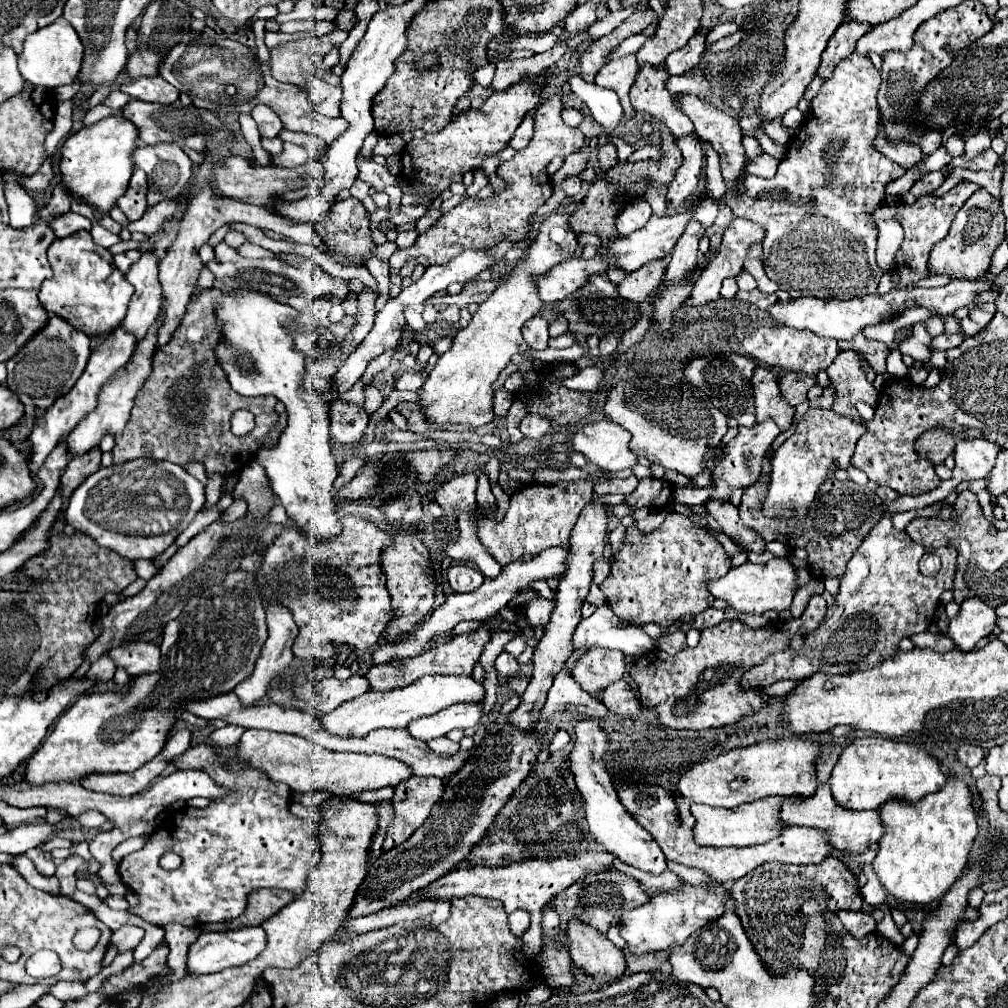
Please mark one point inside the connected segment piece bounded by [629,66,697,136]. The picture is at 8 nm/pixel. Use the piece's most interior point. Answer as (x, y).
(649, 96)

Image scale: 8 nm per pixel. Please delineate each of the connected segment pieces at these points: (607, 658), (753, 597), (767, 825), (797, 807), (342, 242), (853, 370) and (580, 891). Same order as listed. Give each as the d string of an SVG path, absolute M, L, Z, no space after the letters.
M589 648L577 666L571 670L571 676L593 696L599 696L599 690L609 682L617 682L625 672L625 656L621 650L607 648Z
M773 558L765 564L753 564L745 562L741 566L733 566L723 578L707 580L707 590L713 594L713 598L721 598L729 604L729 608L745 614L763 614L765 610L787 610L791 606L791 600L795 596L795 580L797 572L787 562L787 558Z
M763 798L757 802L749 802L749 804L741 804L737 808L725 810L725 808L713 808L713 806L705 806L705 804L693 804L691 806L691 814L695 816L695 826L693 826L693 834L695 834L695 842L699 846L749 846L749 844L757 844L757 842L767 842L769 838L775 838L775 834L781 834L781 830L777 830L777 826L773 826L773 814L777 814L777 802L781 802L781 798Z
M819 784L813 796L807 798L799 798L799 800L783 800L781 810L779 810L779 822L783 826L809 826L809 828L817 828L825 834L825 840L841 852L849 852L849 854L861 854L865 852L865 848L869 848L871 844L879 842L879 838L883 836L883 826L881 826L881 818L877 814L877 810L845 810L839 808L833 800L833 794L829 790L829 784Z
M357 198L337 202L325 222L315 224L319 236L329 244L331 258L343 266L355 266L351 258L367 258L371 248L369 212Z
M843 350L833 360L833 364L825 370L835 390L835 400L831 410L839 416L851 418L857 424L861 424L863 420L855 408L855 402L863 401L875 407L879 398L879 390L873 384L869 384L865 378L863 362L865 356L861 352Z
M609 870L609 872L599 872L599 874L587 874L585 878L579 878L575 884L571 884L569 888L565 888L563 892L559 892L557 896L551 898L551 906L557 910L559 914L559 942L569 946L567 940L567 924L571 918L595 928L599 934L607 934L607 928L621 924L621 918L627 910L631 908L639 908L649 900L647 892L641 888L641 884L617 870Z

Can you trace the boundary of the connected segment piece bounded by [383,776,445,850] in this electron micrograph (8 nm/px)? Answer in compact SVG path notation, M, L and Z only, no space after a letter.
M413 776L401 782L401 786L395 788L395 820L393 826L389 826L383 850L391 850L393 846L405 842L429 818L431 808L443 796L443 790L445 786L441 778Z

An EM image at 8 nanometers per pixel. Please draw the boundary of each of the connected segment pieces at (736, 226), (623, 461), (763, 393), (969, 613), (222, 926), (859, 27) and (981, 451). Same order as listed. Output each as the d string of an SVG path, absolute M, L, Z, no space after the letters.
M733 220L729 224L729 228L725 230L723 234L723 240L721 240L721 246L715 254L715 258L709 262L707 268L701 270L701 274L695 278L695 284L693 284L693 290L689 294L689 298L685 300L685 306L705 306L709 302L715 302L719 298L719 290L721 290L721 282L725 278L733 278L737 276L741 270L743 270L743 260L745 260L745 254L749 250L749 246L753 242L761 242L761 238L765 236L765 232L761 230L761 226L757 226L755 222L749 222L749 220Z
M599 420L573 430L571 446L587 460L609 472L629 470L637 464L637 456L629 450L629 432L615 422Z
M755 368L753 374L753 392L755 392L755 408L757 422L773 420L781 432L787 432L793 422L795 408L781 398L781 390L777 390L777 374L773 370Z
M969 598L961 604L959 614L949 620L945 636L953 640L955 650L971 652L981 638L991 634L991 630L995 628L995 620L995 608L987 606L979 598Z
M259 888L247 896L247 908L239 918L233 918L227 922L217 922L217 924L205 924L203 928L213 930L213 932L221 932L221 930L233 930L241 924L243 926L257 926L257 924L263 924L273 914L277 914L291 900L293 900L293 894L289 894L289 892Z
M843 22L837 32L833 34L833 38L829 40L823 56L821 56L821 66L817 70L817 76L821 78L829 78L835 70L835 64L841 62L843 58L847 58L853 50L855 50L855 44L857 40L867 34L871 30L869 24L863 24L863 22Z
M983 438L973 440L959 440L953 452L955 466L949 484L949 492L963 480L973 478L987 478L989 470L993 468L993 462L997 458L999 450L993 446L993 442L987 442Z

